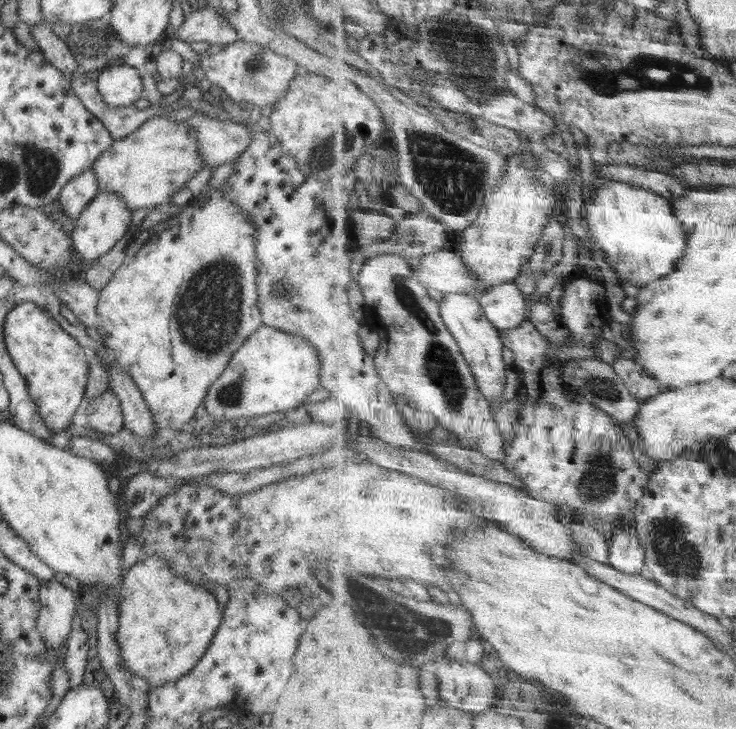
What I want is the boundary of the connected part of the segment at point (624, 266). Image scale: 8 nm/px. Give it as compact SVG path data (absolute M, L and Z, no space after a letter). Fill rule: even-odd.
M607 181L592 196L594 202L587 206L589 233L593 242L606 250L611 266L618 273L618 278L640 287L658 282L665 276L671 275L678 268L678 260L688 250L687 228L678 220L673 203L660 193L649 188L623 183L620 181Z

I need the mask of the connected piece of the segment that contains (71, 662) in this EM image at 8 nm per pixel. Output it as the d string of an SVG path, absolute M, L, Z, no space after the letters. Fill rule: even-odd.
M76 623L74 630L70 632L70 636L67 638L67 653L63 664L66 667L67 675L70 676L70 689L86 684L83 678L84 670L88 663L88 650L90 650L90 647L88 647L88 634Z

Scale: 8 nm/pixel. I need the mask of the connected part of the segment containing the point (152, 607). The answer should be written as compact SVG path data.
M159 554L146 556L124 572L119 596L119 628L116 632L116 642L123 660L121 666L145 678L152 688L164 686L167 682L176 682L192 670L204 656L212 637L222 624L224 608L218 604L214 593L210 593L203 585L184 580Z

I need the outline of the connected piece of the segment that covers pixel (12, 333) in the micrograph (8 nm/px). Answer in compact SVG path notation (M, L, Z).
M20 302L10 307L3 326L4 343L10 359L25 379L42 422L54 432L72 427L75 412L82 404L88 384L90 366L80 344L33 302Z

